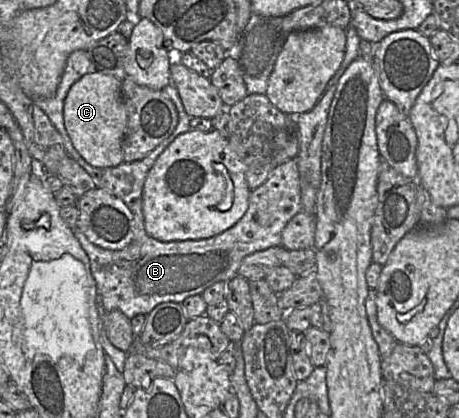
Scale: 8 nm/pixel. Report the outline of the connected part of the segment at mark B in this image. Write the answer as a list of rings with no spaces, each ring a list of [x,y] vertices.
[[[173,84],[165,86],[162,91],[178,112],[178,124],[172,134],[143,159],[123,161],[115,167],[105,168],[99,181],[95,181],[96,187],[123,200],[133,213],[132,241],[122,250],[108,250],[90,242],[78,228],[72,229],[89,258],[92,277],[105,313],[118,309],[132,319],[137,315],[147,316],[160,303],[181,304],[187,297],[201,295],[212,284],[227,282],[238,275],[241,262],[247,255],[280,246],[283,229],[297,213],[305,211],[315,215],[321,181],[322,140],[335,90],[336,86],[329,87],[312,110],[295,115],[297,156],[272,169],[266,181],[251,191],[248,209],[235,225],[208,239],[161,242],[145,232],[142,213],[144,182],[159,155],[176,137],[191,129],[191,117],[185,112],[176,87]]]

